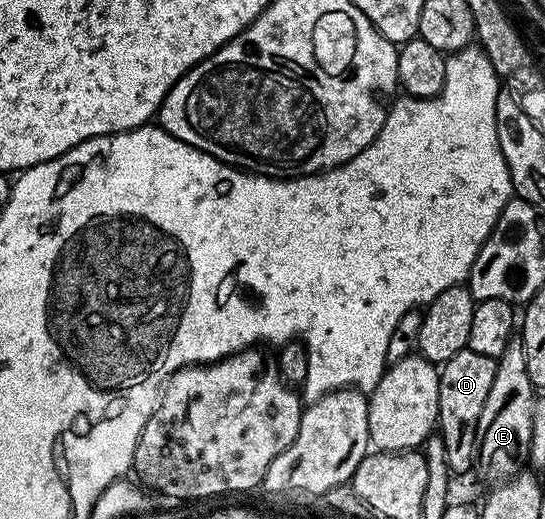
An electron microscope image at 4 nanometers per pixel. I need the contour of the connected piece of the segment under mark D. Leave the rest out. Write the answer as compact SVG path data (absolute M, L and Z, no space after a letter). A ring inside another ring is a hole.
M464 349L453 353L453 357L442 364L437 389L437 434L444 441L445 461L451 475L463 474L476 466L481 409L485 409L485 400L489 398L489 389L493 386L493 373L497 373L495 360L485 357L485 353Z

